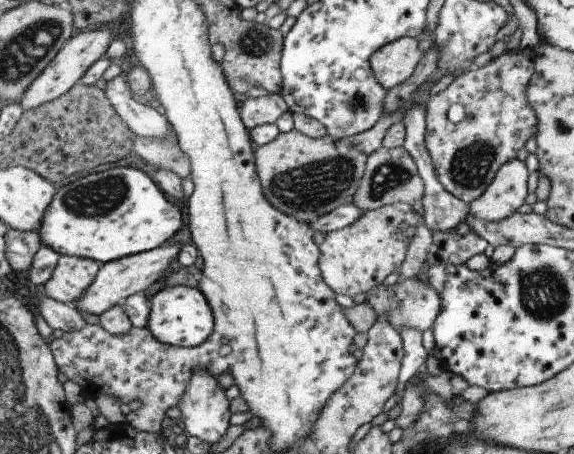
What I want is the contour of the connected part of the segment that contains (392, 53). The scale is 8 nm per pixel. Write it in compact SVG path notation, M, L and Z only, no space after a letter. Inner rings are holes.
M416 37L396 39L372 55L372 71L385 88L394 90L402 86L415 75L420 62L423 61L423 51Z

